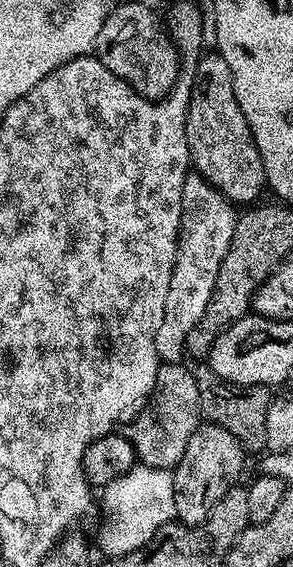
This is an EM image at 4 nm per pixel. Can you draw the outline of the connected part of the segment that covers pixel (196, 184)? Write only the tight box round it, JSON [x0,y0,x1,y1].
[154,173,238,363]

